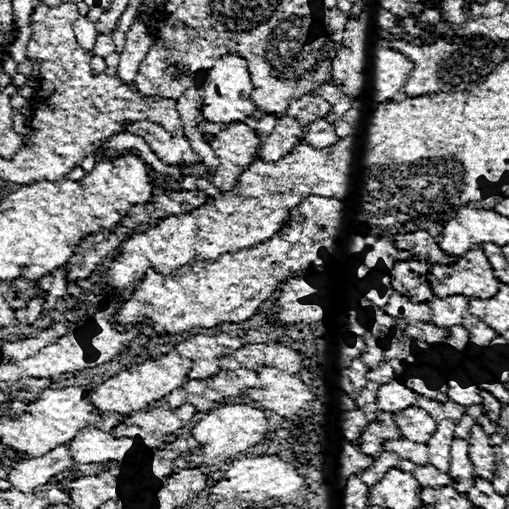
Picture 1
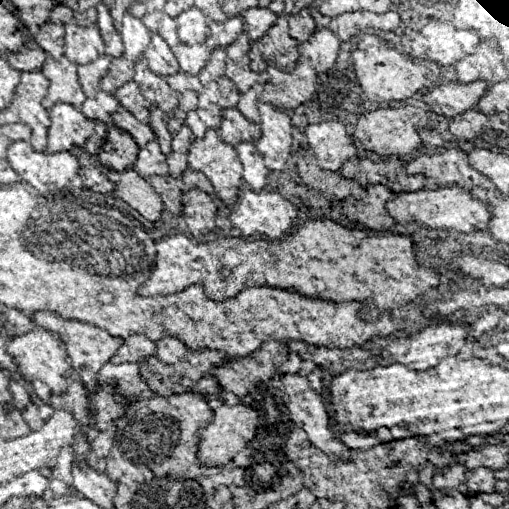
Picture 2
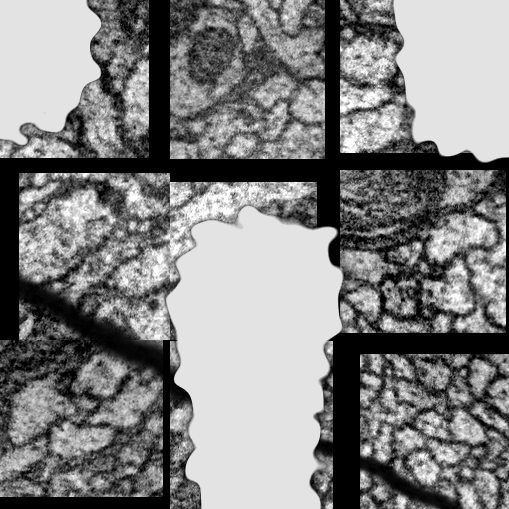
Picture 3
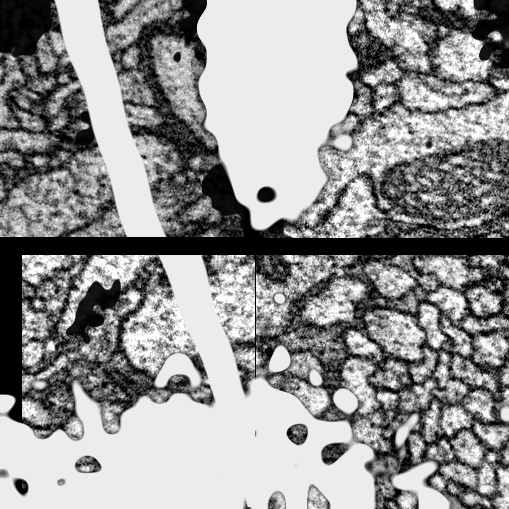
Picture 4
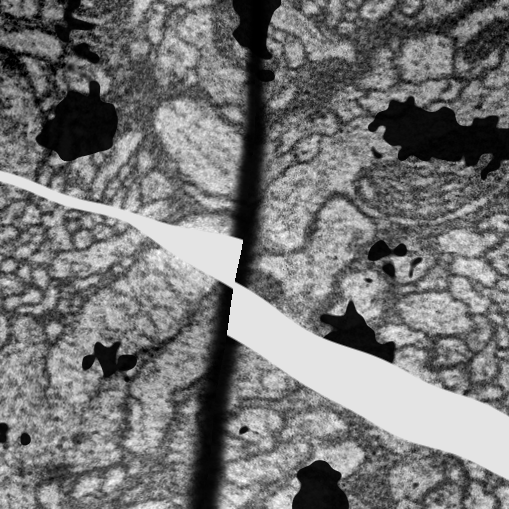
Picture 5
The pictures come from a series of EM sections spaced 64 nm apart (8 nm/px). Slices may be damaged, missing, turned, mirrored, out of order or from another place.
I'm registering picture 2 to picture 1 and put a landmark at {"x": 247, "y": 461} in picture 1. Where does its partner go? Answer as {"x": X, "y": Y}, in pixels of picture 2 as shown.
{"x": 392, "y": 96}

